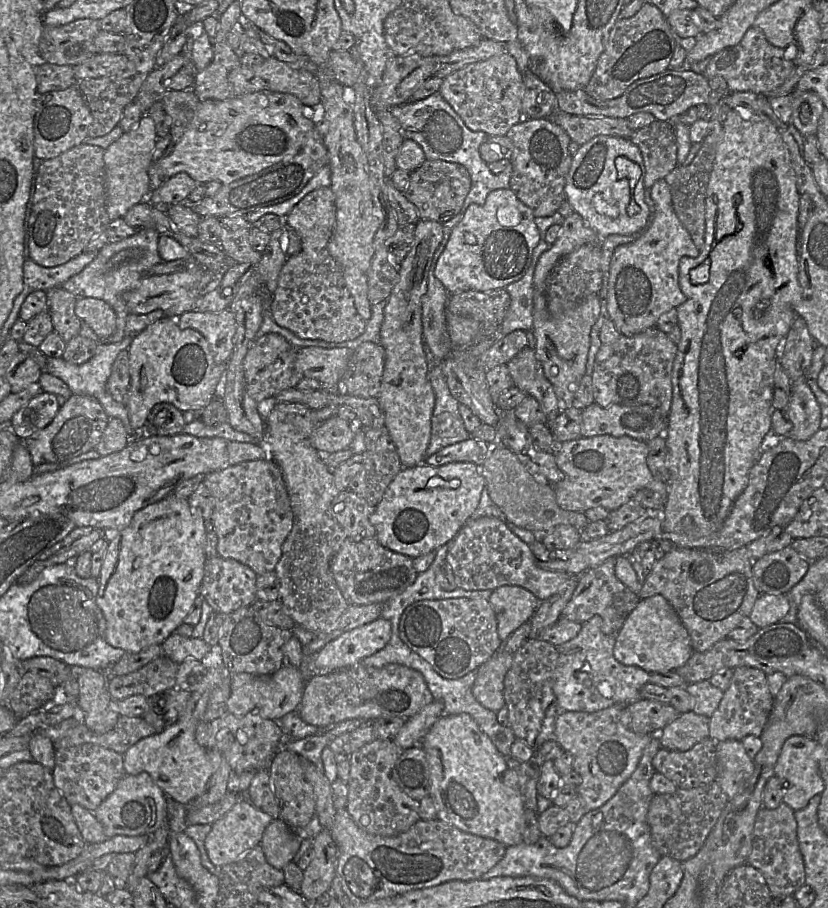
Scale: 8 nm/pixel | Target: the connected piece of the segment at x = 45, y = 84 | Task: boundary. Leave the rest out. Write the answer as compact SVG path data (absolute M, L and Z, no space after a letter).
M40 62L35 68L37 92L64 90L77 84L73 66Z

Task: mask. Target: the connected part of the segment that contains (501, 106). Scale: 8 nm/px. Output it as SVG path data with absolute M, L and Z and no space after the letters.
M507 50L449 74L443 78L439 92L469 129L485 132L488 136L506 135L508 130L522 119L523 72L518 69L515 59Z

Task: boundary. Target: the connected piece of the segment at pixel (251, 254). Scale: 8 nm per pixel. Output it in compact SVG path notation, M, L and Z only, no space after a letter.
M244 216L219 218L221 234L219 245L231 258L232 263L249 263L257 265L262 253L256 251L250 244L250 232L254 224Z

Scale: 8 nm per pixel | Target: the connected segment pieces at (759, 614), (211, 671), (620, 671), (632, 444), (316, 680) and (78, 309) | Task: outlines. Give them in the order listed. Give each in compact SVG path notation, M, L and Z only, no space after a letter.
M761 593L754 603L749 618L762 628L780 622L789 610L790 601L787 594Z
M223 658L221 666L207 668L204 677L191 692L177 721L166 726L161 732L142 738L122 754L126 774L137 775L147 772L169 798L183 805L191 803L202 794L210 777L220 766L222 754L218 750L201 746L195 738L195 730L202 721L212 690L222 679L230 676L231 673L226 669Z
M594 615L582 624L582 629L575 638L555 646L558 662L553 690L560 711L591 713L615 704L632 704L642 699L640 690L649 683L650 673L637 666L624 665L615 659L617 635L604 634L601 630L602 621L600 615Z
M598 435L556 443L556 463L564 474L564 478L553 485L558 505L564 510L576 512L585 512L595 507L612 511L632 499L640 489L650 488L662 496L664 507L667 499L667 484L652 475L647 465L648 454L649 448L646 442L629 436Z
M358 663L327 674L315 674L308 679L297 710L306 723L324 727L353 718L365 721L381 717L408 719L433 700L424 676L413 668L397 663L381 668Z
M77 297L74 310L99 338L111 336L116 329L117 316L105 301L92 297Z

